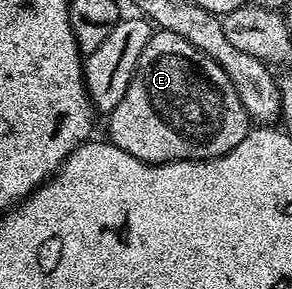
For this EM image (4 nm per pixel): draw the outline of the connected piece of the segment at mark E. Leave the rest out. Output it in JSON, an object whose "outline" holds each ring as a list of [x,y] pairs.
{"outline":[[[159,29],[152,32],[149,43],[145,43],[145,51],[141,51],[141,59],[137,59],[133,79],[129,83],[125,95],[121,95],[121,103],[117,103],[117,107],[109,114],[108,121],[111,121],[107,125],[108,131],[111,132],[109,134],[111,144],[121,147],[121,151],[129,151],[129,155],[133,155],[142,161],[148,161],[151,165],[160,165],[170,161],[208,161],[214,157],[220,157],[229,151],[233,151],[233,147],[237,147],[237,143],[241,143],[241,139],[245,139],[245,135],[250,133],[253,128],[253,122],[247,116],[245,107],[237,95],[237,87],[233,87],[229,75],[225,75],[225,71],[212,57],[205,55],[200,49],[193,47],[193,43],[181,39],[181,35],[177,35],[168,29]]]}

